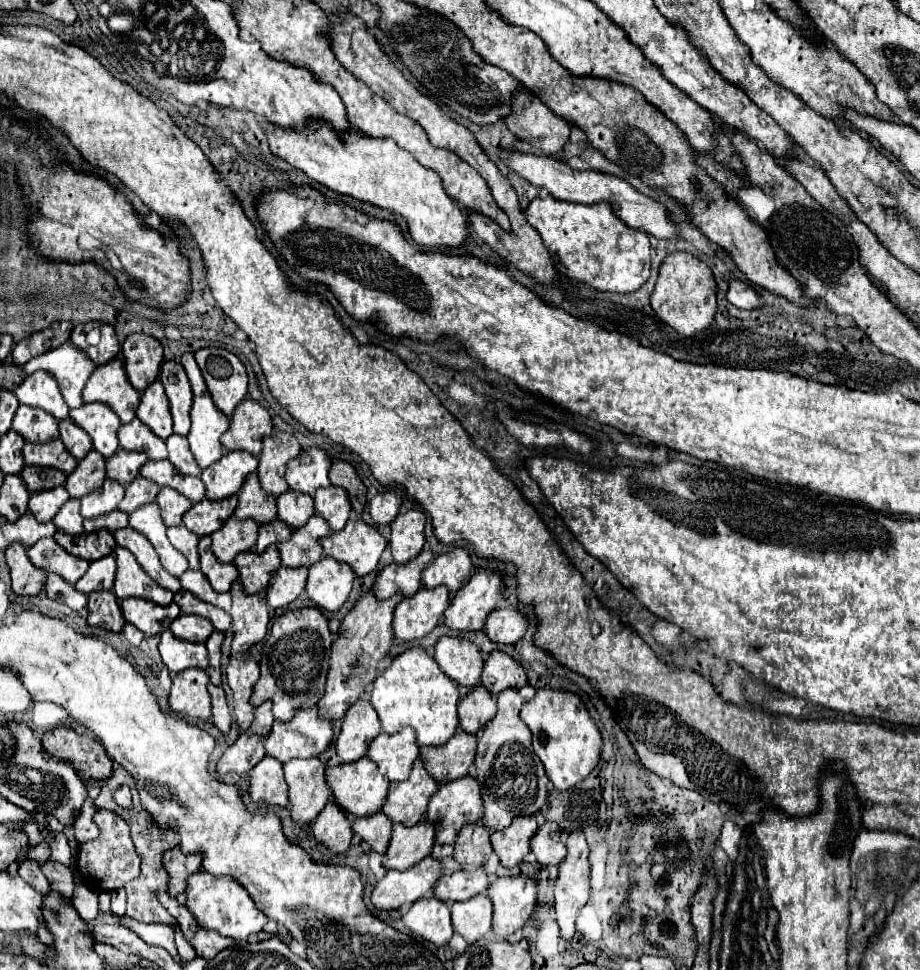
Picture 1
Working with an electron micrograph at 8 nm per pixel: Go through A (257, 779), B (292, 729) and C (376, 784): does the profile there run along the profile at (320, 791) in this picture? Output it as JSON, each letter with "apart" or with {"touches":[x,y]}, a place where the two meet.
{"A":{"touches":[286,784]},"B":{"touches":[300,758]},"C":{"touches":[327,782]}}

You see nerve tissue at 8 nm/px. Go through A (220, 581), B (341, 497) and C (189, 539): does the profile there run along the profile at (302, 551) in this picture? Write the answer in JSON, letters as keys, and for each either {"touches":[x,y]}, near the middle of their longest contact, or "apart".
{"A":"apart","B":{"touches":[324,520]},"C":"apart"}

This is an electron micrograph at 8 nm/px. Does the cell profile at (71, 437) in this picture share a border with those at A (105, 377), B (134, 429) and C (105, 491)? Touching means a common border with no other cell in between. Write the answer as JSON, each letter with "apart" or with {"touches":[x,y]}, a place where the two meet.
{"A":"apart","B":"apart","C":"apart"}

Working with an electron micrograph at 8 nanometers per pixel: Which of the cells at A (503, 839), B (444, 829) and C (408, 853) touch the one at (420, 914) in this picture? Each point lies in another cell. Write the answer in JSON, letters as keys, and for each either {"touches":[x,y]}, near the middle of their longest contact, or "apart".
{"A":"apart","B":"apart","C":"apart"}

